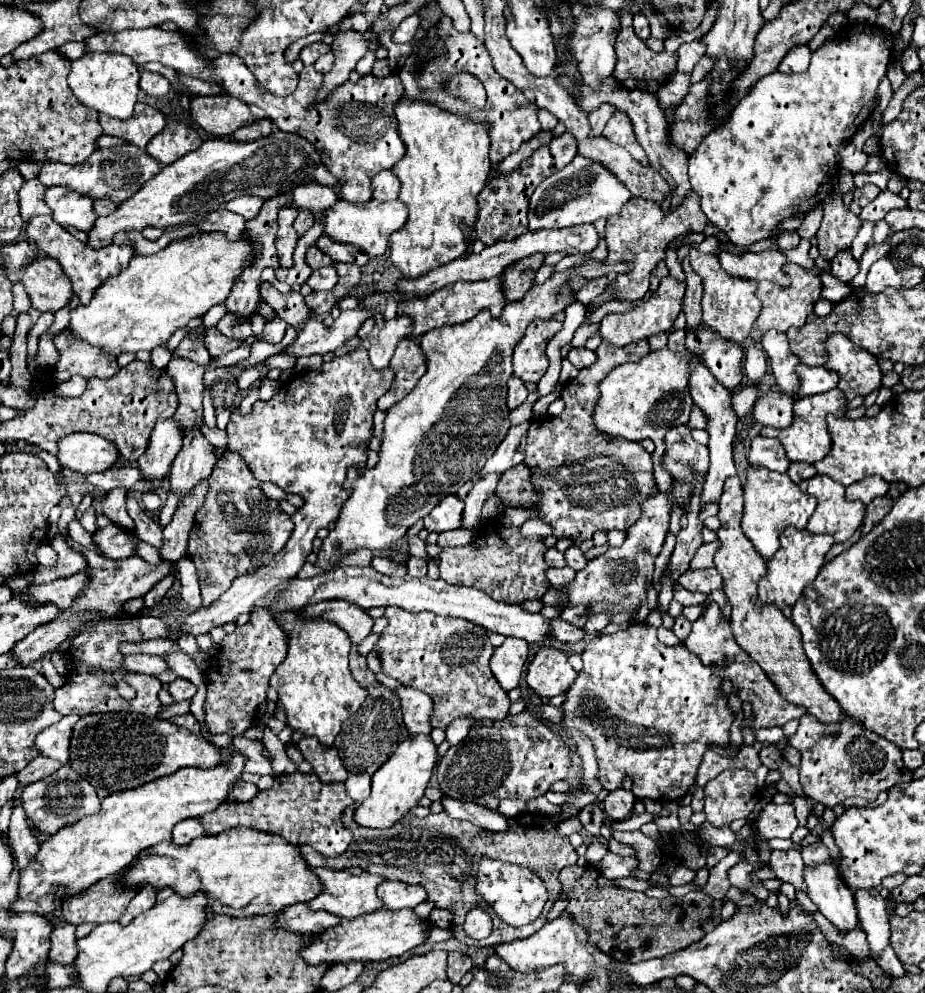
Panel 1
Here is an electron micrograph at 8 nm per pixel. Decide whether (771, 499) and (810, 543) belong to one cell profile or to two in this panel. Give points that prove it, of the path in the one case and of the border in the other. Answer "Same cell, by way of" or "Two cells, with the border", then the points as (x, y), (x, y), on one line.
Two cells, with the border (767, 561), (777, 552), (779, 548), (779, 535), (780, 532), (784, 531), (784, 528), (795, 526), (802, 530), (806, 529)

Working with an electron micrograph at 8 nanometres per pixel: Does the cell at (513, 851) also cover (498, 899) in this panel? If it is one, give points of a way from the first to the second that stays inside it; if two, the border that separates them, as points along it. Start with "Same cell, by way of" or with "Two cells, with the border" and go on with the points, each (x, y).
Two cells, with the border (482, 859), (488, 857), (489, 859), (511, 862), (517, 864), (518, 866), (525, 866), (526, 868), (532, 870), (532, 872), (536, 873)

